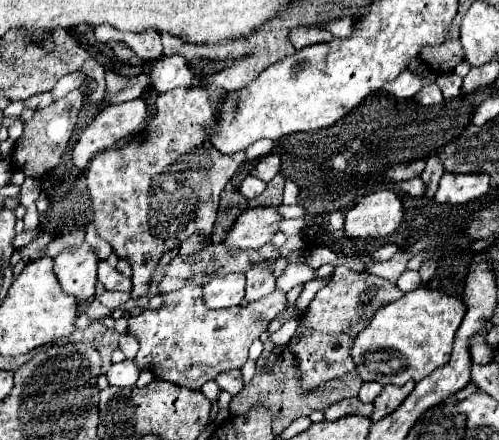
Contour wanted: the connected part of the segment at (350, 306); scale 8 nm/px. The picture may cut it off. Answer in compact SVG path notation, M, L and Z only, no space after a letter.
M345 265L335 267L333 279L317 291L311 305L299 319L299 327L287 347L293 351L297 365L299 365L299 381L303 391L315 391L317 387L325 385L331 379L339 379L351 371L355 371L355 363L351 359L351 345L359 331L363 331L371 317L387 303L397 301L401 295L405 295L395 283L351 271Z

